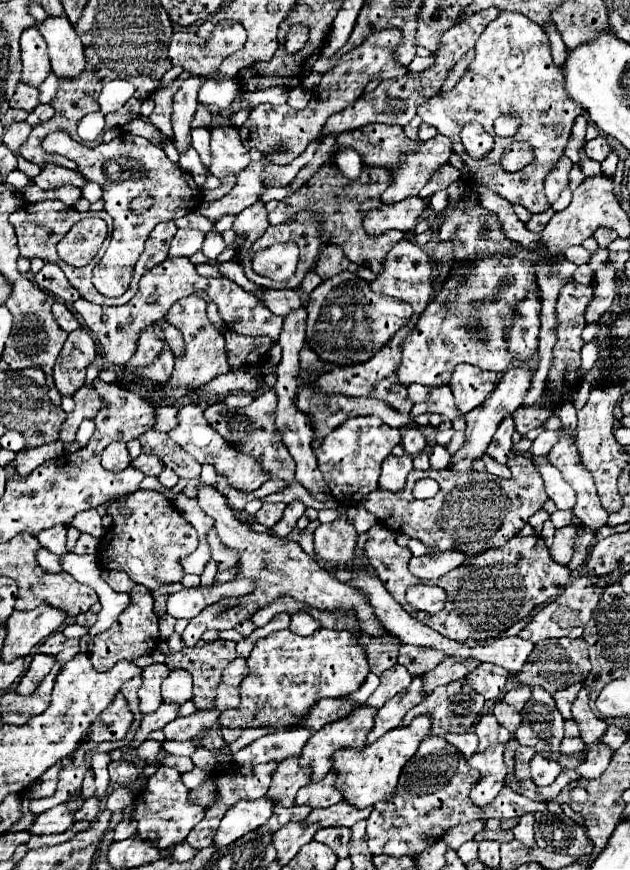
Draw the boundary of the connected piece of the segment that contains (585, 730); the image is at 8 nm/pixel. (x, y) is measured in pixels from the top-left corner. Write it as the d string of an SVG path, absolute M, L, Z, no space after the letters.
M584 686L572 704L572 716L574 716L576 724L580 726L580 734L582 734L584 744L594 744L604 736L608 724L590 710L588 700L590 700L590 694Z

